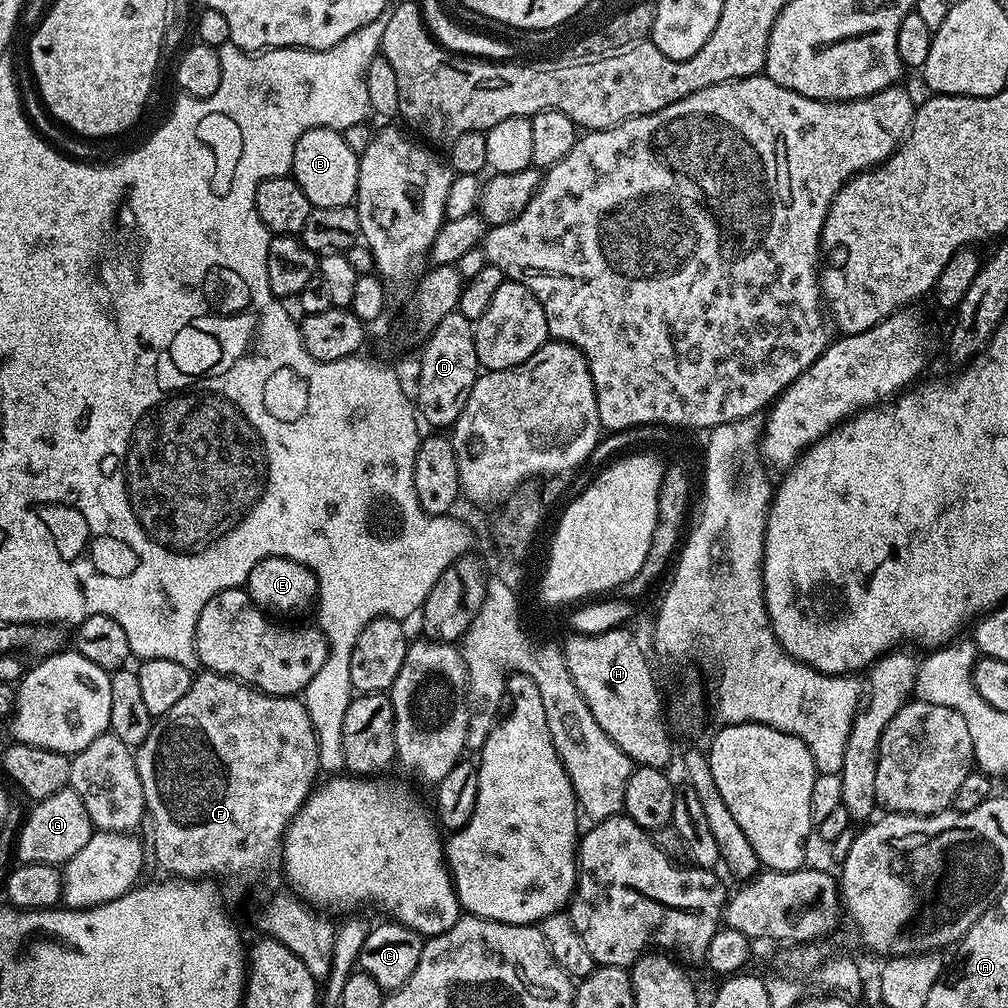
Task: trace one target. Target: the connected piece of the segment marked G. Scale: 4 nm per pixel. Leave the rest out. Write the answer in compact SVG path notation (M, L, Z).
M73 788L58 790L58 794L37 800L31 807L32 813L19 825L14 845L14 856L19 863L63 866L90 842L94 831L90 814L86 814L86 806Z

